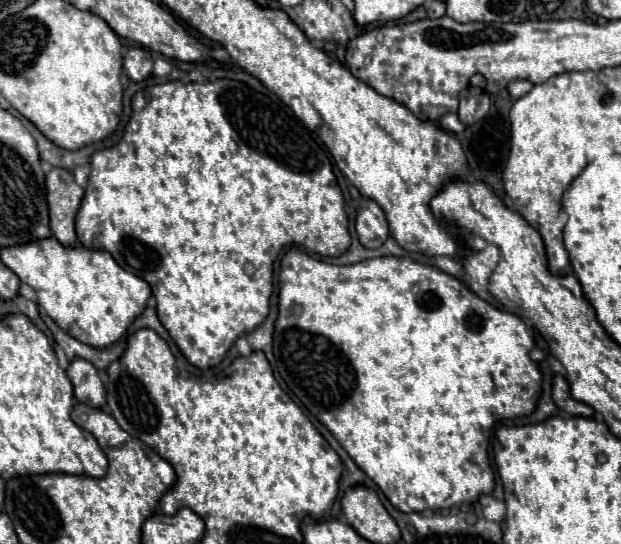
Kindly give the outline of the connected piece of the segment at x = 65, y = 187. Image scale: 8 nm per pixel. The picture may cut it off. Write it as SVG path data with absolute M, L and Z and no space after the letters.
M53 167L45 175L45 189L53 237L63 245L77 245L75 213L83 199L83 189L75 183L71 171L61 167Z

